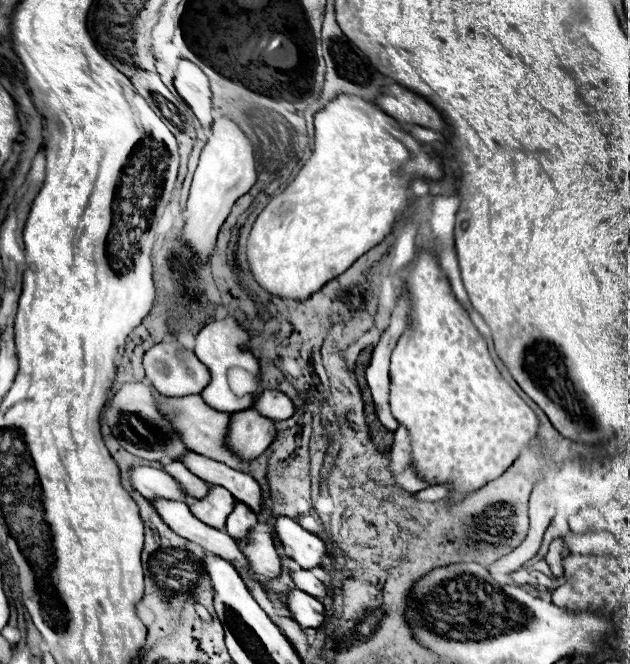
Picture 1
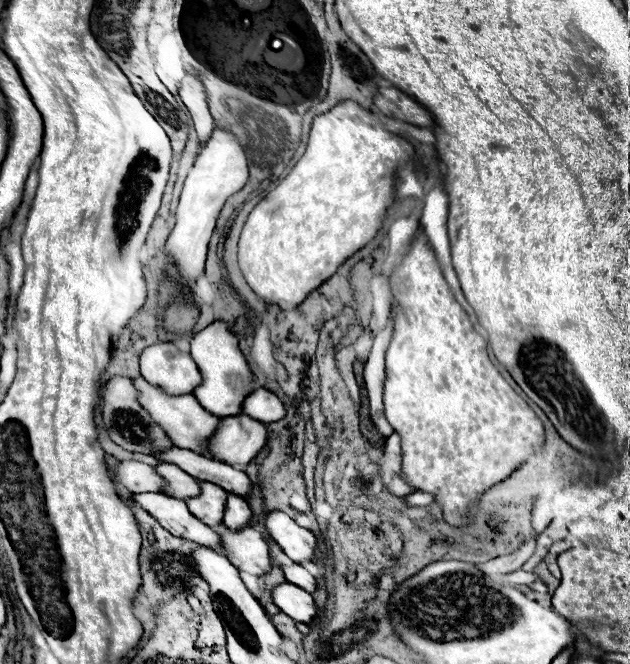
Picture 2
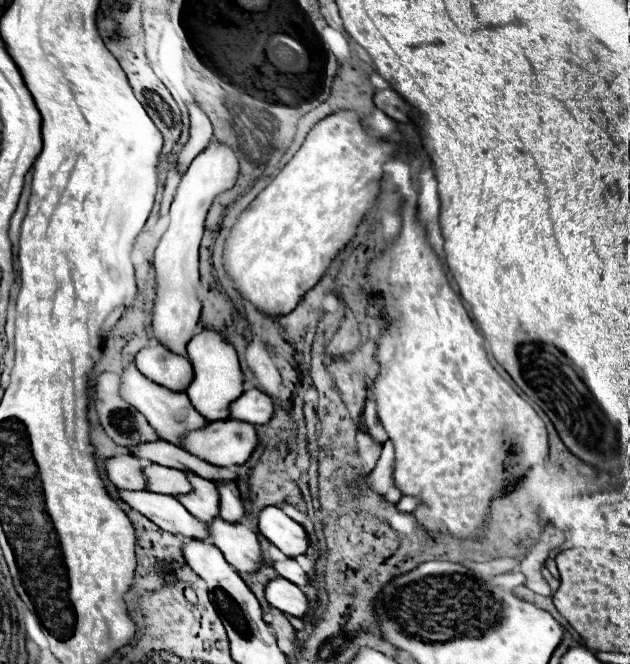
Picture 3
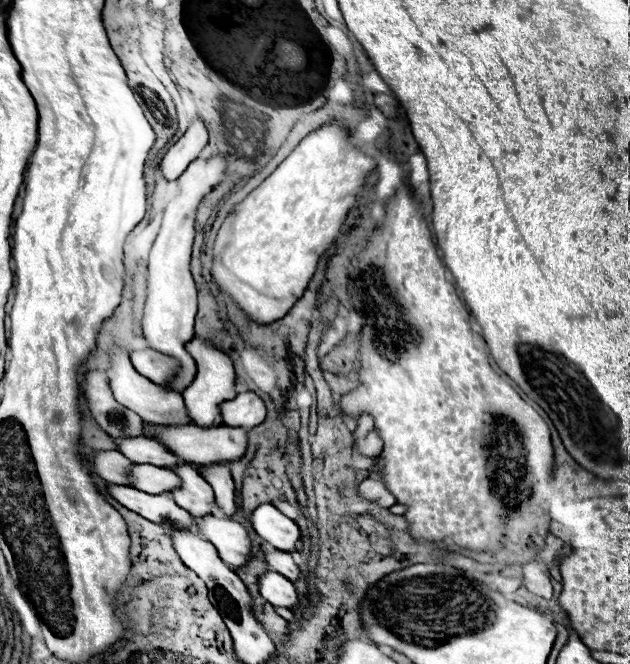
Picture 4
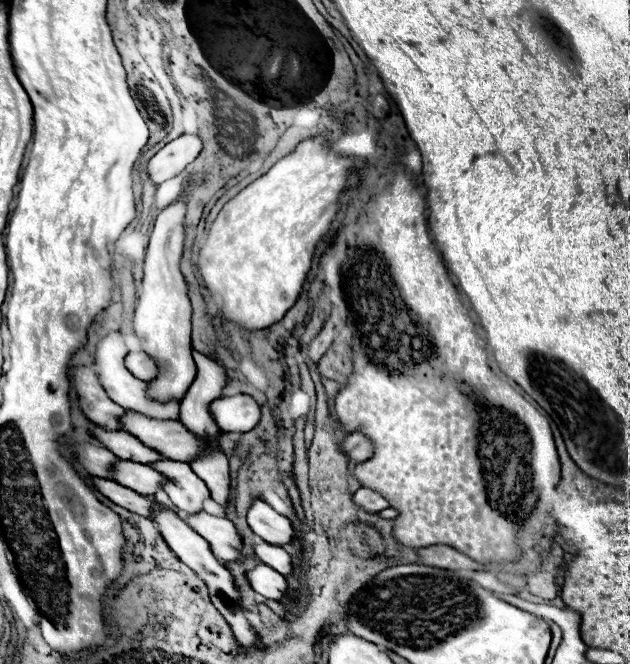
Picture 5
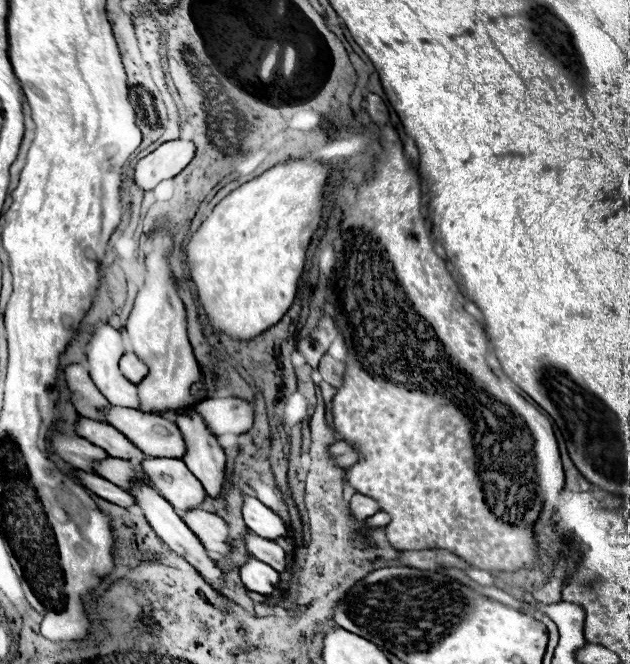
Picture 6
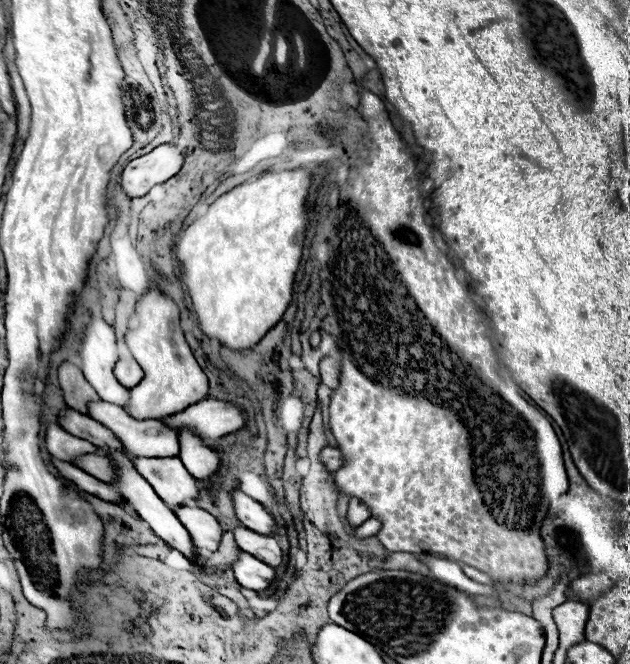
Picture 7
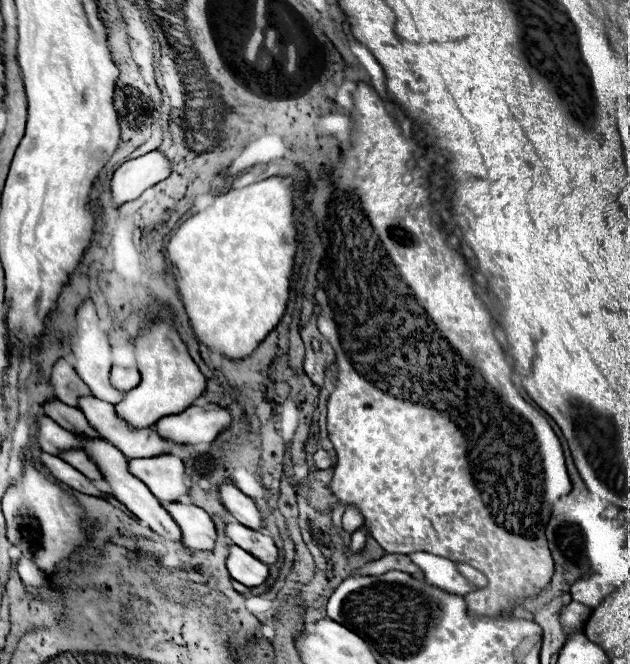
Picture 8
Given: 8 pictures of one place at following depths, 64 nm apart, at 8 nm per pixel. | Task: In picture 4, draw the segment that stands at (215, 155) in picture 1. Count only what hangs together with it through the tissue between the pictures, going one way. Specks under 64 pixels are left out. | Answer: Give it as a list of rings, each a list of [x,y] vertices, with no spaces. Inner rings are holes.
[[[224,154],[210,156],[210,158],[196,158],[186,172],[178,178],[178,196],[166,206],[162,230],[150,250],[148,260],[148,298],[142,318],[142,332],[150,348],[174,356],[182,362],[182,370],[174,384],[164,386],[170,390],[182,392],[196,376],[196,364],[192,356],[186,352],[186,342],[194,338],[194,318],[198,312],[198,290],[192,278],[190,262],[192,262],[192,246],[196,236],[196,212],[200,202],[210,194],[218,184],[224,182],[228,170],[228,158]]]

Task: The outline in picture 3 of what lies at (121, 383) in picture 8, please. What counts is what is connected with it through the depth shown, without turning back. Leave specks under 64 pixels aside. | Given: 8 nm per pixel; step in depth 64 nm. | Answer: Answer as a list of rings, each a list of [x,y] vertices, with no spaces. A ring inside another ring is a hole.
[[[162,344],[142,348],[136,354],[136,366],[148,380],[172,392],[184,392],[194,380],[194,368],[190,360],[170,352]]]

